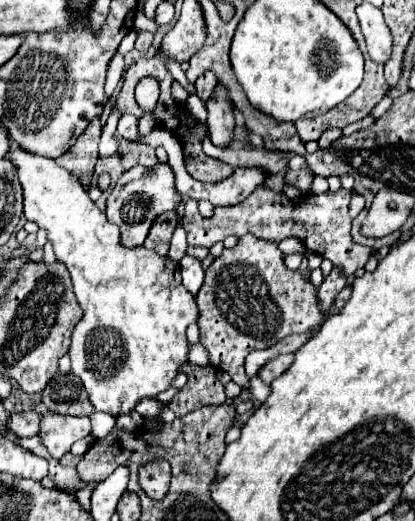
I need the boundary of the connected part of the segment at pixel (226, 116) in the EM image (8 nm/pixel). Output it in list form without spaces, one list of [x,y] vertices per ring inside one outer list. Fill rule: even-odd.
[[[217,84],[213,88],[213,94],[205,102],[205,108],[207,108],[207,128],[211,142],[215,146],[229,146],[229,142],[233,140],[235,118],[231,98],[227,98],[227,88],[223,88],[223,84]]]

